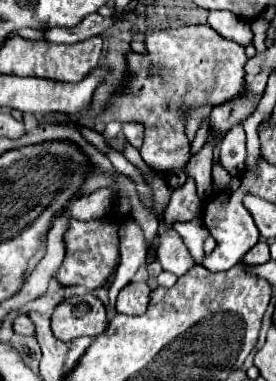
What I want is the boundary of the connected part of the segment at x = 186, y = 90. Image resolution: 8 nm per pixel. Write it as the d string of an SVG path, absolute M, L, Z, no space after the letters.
M193 24L175 30L147 30L147 54L129 54L129 84L123 96L115 98L101 122L143 122L145 142L141 158L155 170L181 170L185 126L181 108L231 100L243 90L245 50L241 44L223 38L209 24Z

